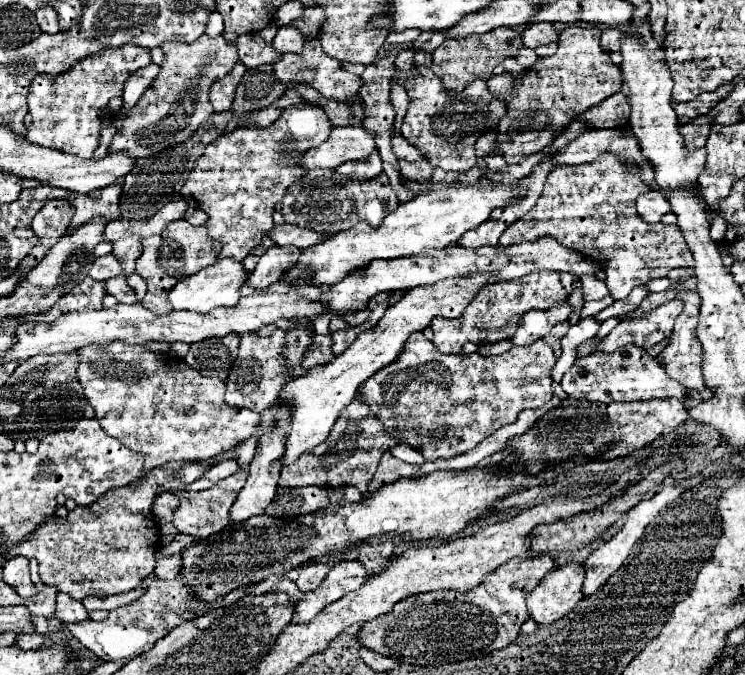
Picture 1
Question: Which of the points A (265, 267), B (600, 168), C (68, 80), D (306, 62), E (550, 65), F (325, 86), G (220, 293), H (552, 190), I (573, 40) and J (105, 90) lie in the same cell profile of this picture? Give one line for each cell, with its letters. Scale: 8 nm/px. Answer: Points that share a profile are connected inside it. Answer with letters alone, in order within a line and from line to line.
A
B H
C J
D F
E I
G

